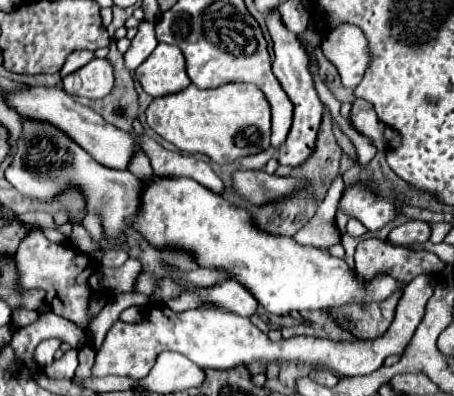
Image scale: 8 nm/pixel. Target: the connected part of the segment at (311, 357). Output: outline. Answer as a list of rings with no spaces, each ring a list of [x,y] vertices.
[[[418,274],[406,288],[404,298],[396,306],[396,318],[392,326],[374,340],[328,340],[312,336],[292,336],[288,340],[272,342],[262,330],[258,330],[248,318],[230,314],[226,310],[214,308],[196,308],[174,312],[164,304],[148,306],[146,316],[140,322],[128,324],[118,320],[106,334],[104,344],[96,352],[92,366],[92,376],[128,376],[128,378],[146,378],[154,358],[162,350],[174,350],[188,356],[202,370],[232,370],[238,366],[248,366],[258,362],[268,364],[310,364],[314,368],[334,370],[342,376],[360,376],[378,370],[384,364],[384,358],[390,354],[402,354],[410,342],[418,322],[424,316],[424,306],[432,296],[436,280],[432,274]]]

